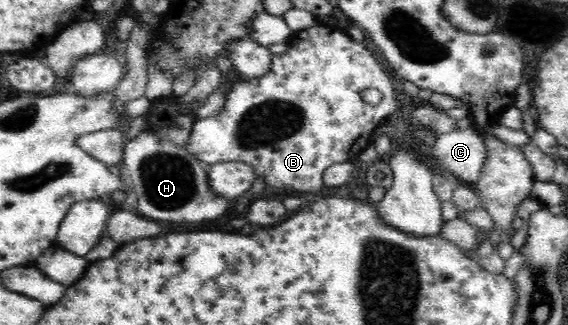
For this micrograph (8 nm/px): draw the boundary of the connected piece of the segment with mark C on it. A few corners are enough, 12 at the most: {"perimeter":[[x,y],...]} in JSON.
{"perimeter":[[473,126],[439,134],[430,159],[470,185],[488,149]]}

